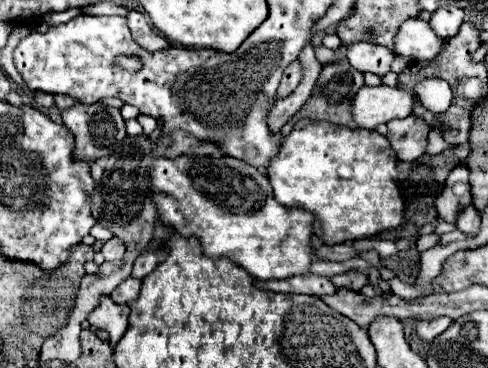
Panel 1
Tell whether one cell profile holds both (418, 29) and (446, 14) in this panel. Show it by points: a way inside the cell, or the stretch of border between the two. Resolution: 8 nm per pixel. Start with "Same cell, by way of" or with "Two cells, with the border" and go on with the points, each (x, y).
Two cells, with the border (429, 21), (429, 23), (431, 23), (432, 25), (432, 30), (435, 30), (436, 34), (439, 34), (441, 37), (444, 37), (446, 39)

